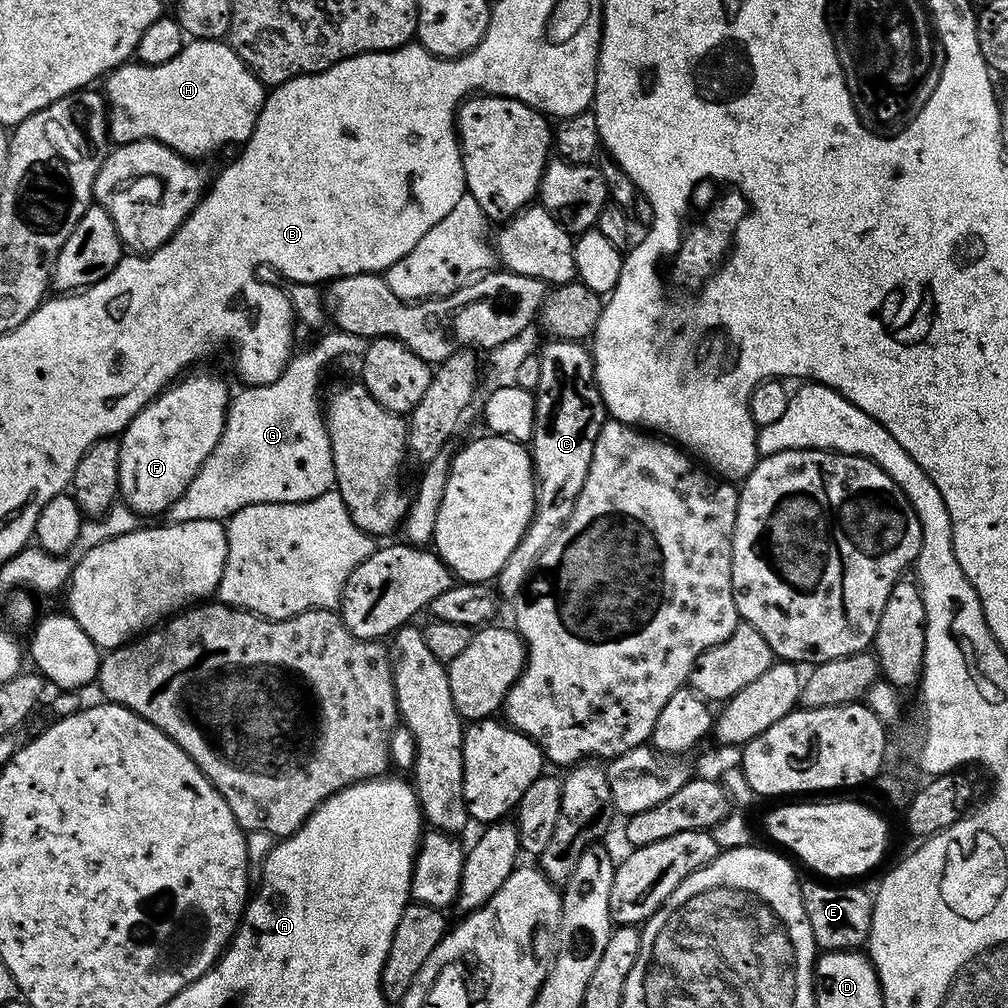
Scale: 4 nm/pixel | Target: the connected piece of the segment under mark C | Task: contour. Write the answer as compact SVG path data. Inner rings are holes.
M549 339L546 344L548 345L538 352L541 374L534 389L536 417L530 441L532 474L536 477L536 508L532 512L532 521L528 523L524 536L518 542L518 546L514 546L514 554L510 554L510 558L506 558L506 566L502 566L500 575L494 581L495 591L501 597L503 595L519 597L525 591L528 581L535 573L536 563L542 550L546 550L546 546L550 546L552 539L560 533L560 527L570 518L570 514L578 502L578 494L586 482L586 474L590 470L594 442L606 422L606 411L602 394L596 384L591 351L579 340Z

